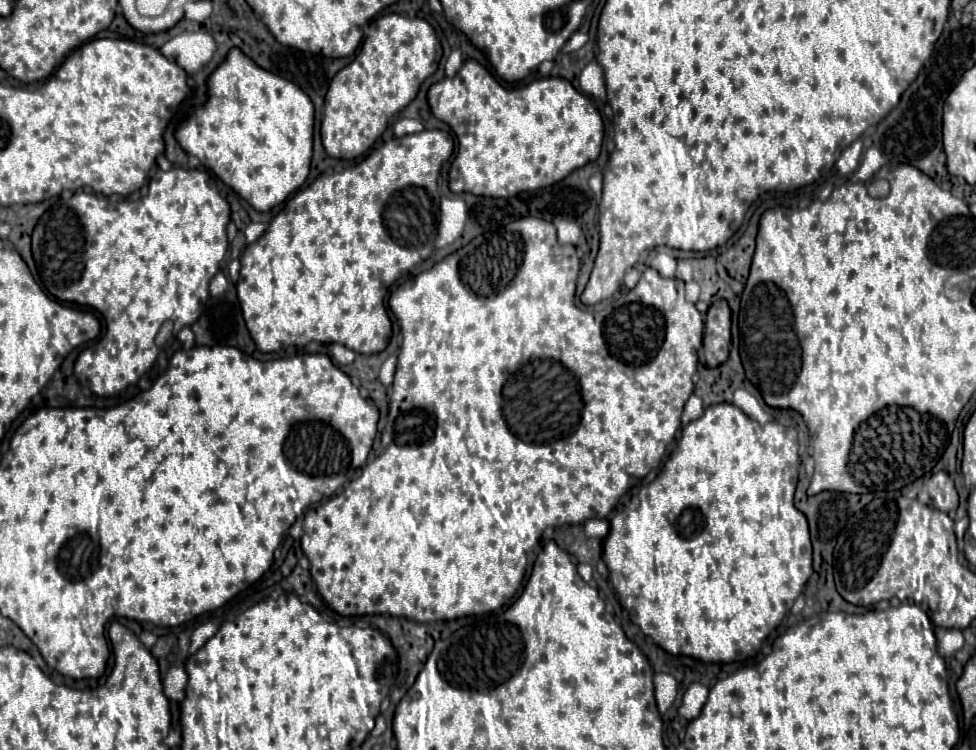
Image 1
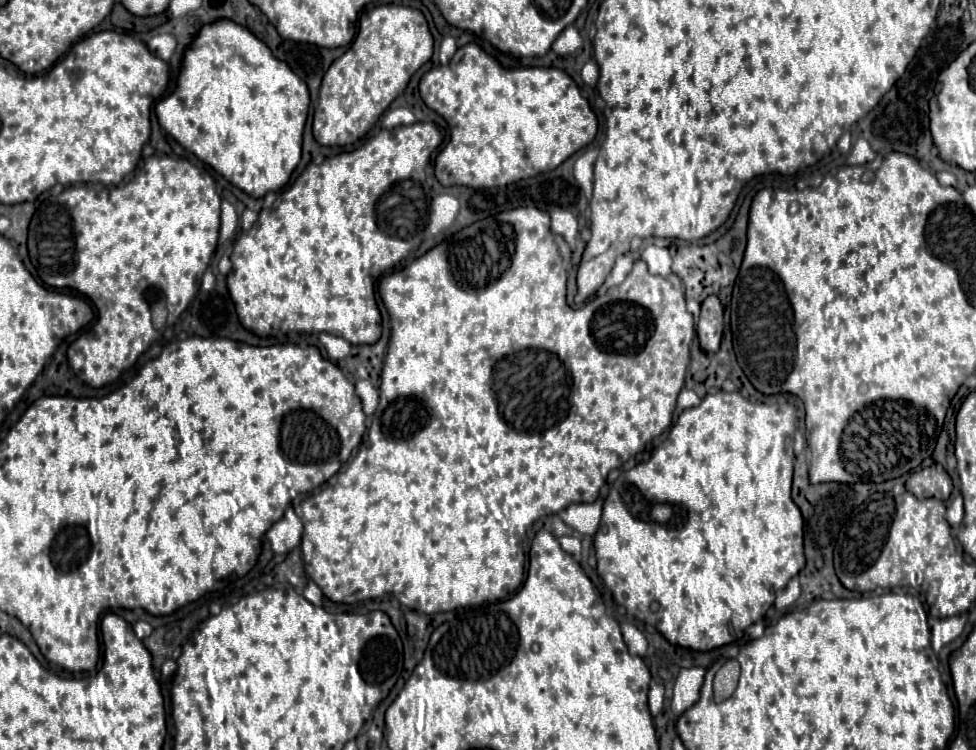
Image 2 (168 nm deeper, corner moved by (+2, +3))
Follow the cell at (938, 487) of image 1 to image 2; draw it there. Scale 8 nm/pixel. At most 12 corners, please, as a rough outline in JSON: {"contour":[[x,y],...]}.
{"contour":[[935,465],[913,473],[905,487],[915,497],[947,501],[947,471]]}

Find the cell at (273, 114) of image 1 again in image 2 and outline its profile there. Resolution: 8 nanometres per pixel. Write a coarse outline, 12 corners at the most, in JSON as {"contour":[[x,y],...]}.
{"contour":[[227,19],[159,125],[251,197],[301,161],[307,85]]}

